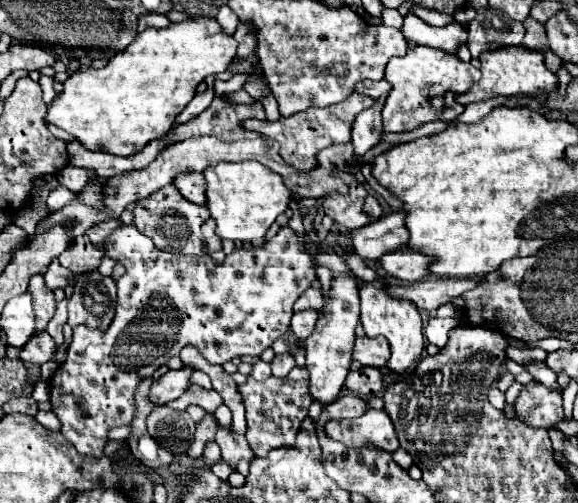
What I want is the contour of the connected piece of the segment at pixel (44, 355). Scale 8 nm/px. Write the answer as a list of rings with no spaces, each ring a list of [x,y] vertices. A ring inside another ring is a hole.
[[[35,332],[29,338],[29,344],[25,344],[25,348],[19,350],[19,356],[23,362],[31,362],[31,364],[45,364],[53,358],[55,352],[55,342],[47,332]]]

